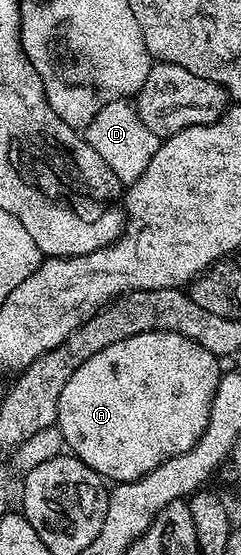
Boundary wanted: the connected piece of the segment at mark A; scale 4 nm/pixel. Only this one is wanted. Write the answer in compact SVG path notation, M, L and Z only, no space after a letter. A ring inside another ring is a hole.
M165 331L138 333L138 337L126 337L126 341L106 345L106 349L102 349L102 353L94 353L94 357L90 357L90 361L78 365L78 369L74 369L74 377L70 377L70 381L66 381L66 389L62 389L62 397L58 397L55 426L60 428L65 448L75 458L81 459L89 469L97 471L105 480L116 483L129 483L131 479L141 479L142 476L153 471L158 465L162 465L170 457L178 457L182 453L186 453L201 439L208 424L214 393L222 374L222 367L216 364L215 357L213 352L202 349L202 345L198 345L194 340L182 337L178 333L166 333Z

